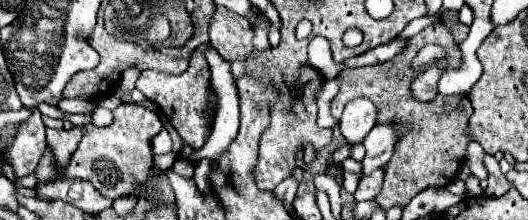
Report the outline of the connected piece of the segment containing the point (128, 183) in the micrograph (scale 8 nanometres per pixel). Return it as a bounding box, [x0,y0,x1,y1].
[34,103,162,199]

